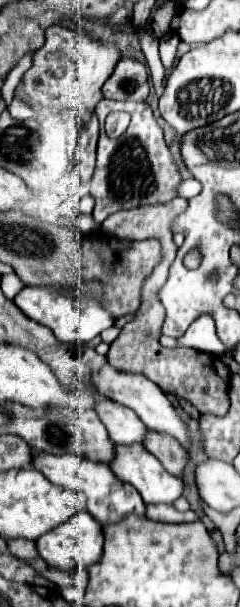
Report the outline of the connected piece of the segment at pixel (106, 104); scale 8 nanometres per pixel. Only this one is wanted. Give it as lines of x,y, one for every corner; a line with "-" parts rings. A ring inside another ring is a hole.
102,100
96,108
96,114
100,118
100,140
98,140
96,172
92,176
92,190
90,190
90,194
96,200
92,212
94,222
102,224
110,214
120,210
148,204
166,204
178,198
178,186
182,184
182,174
172,158
170,148
164,142
162,128
154,120
152,108
146,102
-
116,110
130,112
132,122
118,140
110,140
104,132
104,118

